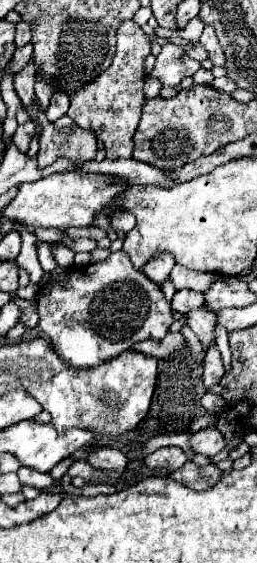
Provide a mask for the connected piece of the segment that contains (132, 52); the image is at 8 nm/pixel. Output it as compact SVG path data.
M125 20L117 30L117 54L111 68L79 92L71 94L71 106L67 116L71 116L81 128L91 130L95 138L105 144L109 160L131 158L133 154L133 134L145 104L143 84L147 54L151 54L151 42L147 40L145 32L133 20Z

